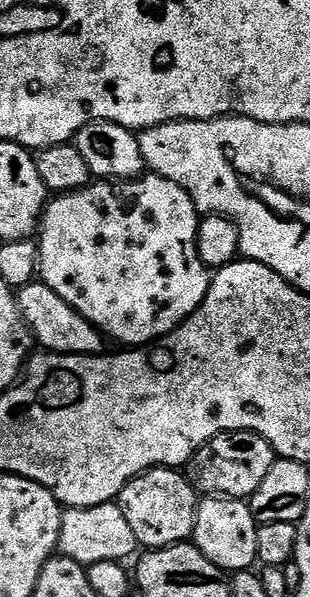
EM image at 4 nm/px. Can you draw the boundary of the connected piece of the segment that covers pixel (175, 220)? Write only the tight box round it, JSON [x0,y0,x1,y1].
[38,172,210,348]

